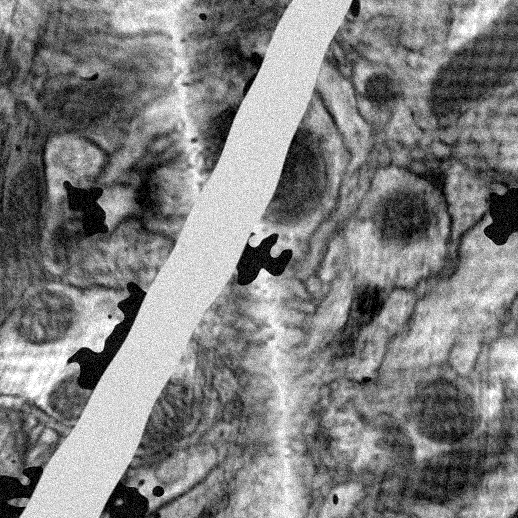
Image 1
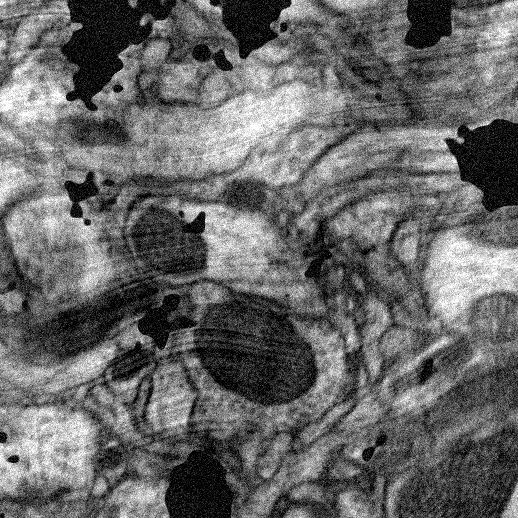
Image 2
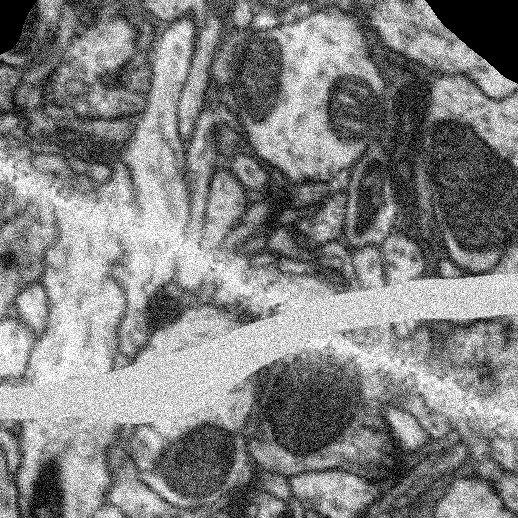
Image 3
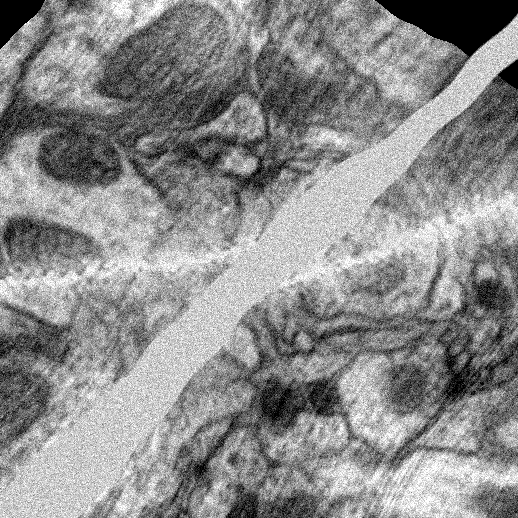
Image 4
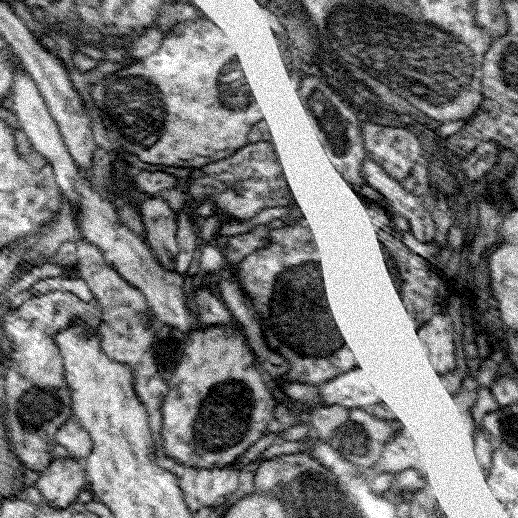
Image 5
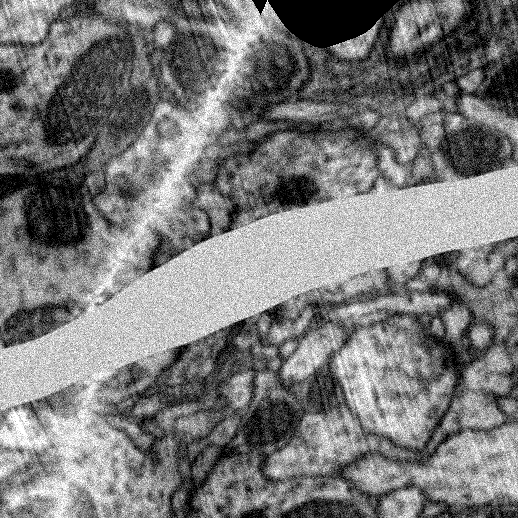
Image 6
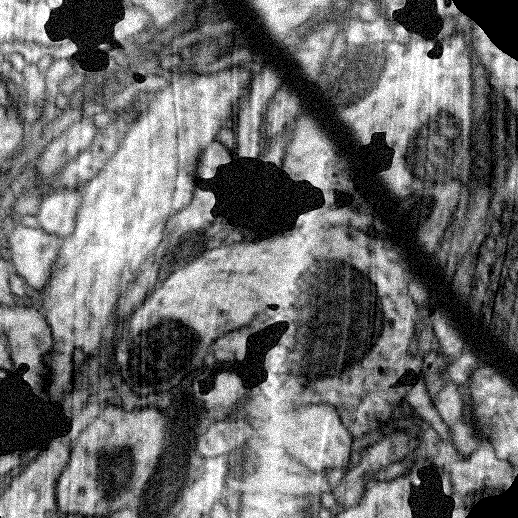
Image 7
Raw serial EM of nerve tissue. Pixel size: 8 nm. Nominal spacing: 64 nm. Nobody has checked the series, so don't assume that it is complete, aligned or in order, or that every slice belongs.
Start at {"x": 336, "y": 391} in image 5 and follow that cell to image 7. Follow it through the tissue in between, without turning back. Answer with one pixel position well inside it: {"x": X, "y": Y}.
{"x": 314, "y": 432}

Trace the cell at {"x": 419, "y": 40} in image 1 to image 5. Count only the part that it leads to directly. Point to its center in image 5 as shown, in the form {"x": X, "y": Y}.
{"x": 412, "y": 480}

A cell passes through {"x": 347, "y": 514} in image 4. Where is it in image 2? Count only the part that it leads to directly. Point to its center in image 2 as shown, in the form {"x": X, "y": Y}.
{"x": 214, "y": 88}

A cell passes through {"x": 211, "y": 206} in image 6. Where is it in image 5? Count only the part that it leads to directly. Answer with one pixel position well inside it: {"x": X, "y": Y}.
{"x": 240, "y": 246}

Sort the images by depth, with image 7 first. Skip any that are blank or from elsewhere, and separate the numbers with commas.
7, 2, 3, 5, 1, 4, 6

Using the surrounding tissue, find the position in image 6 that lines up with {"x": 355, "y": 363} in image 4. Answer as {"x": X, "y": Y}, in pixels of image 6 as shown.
{"x": 339, "y": 344}

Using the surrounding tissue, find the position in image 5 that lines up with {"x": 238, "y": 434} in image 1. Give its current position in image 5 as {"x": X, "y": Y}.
{"x": 91, "y": 183}

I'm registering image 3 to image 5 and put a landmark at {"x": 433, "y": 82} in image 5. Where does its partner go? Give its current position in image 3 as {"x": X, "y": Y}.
{"x": 476, "y": 215}

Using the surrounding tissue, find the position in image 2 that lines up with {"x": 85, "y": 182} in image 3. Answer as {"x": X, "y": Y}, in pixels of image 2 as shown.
{"x": 327, "y": 112}

